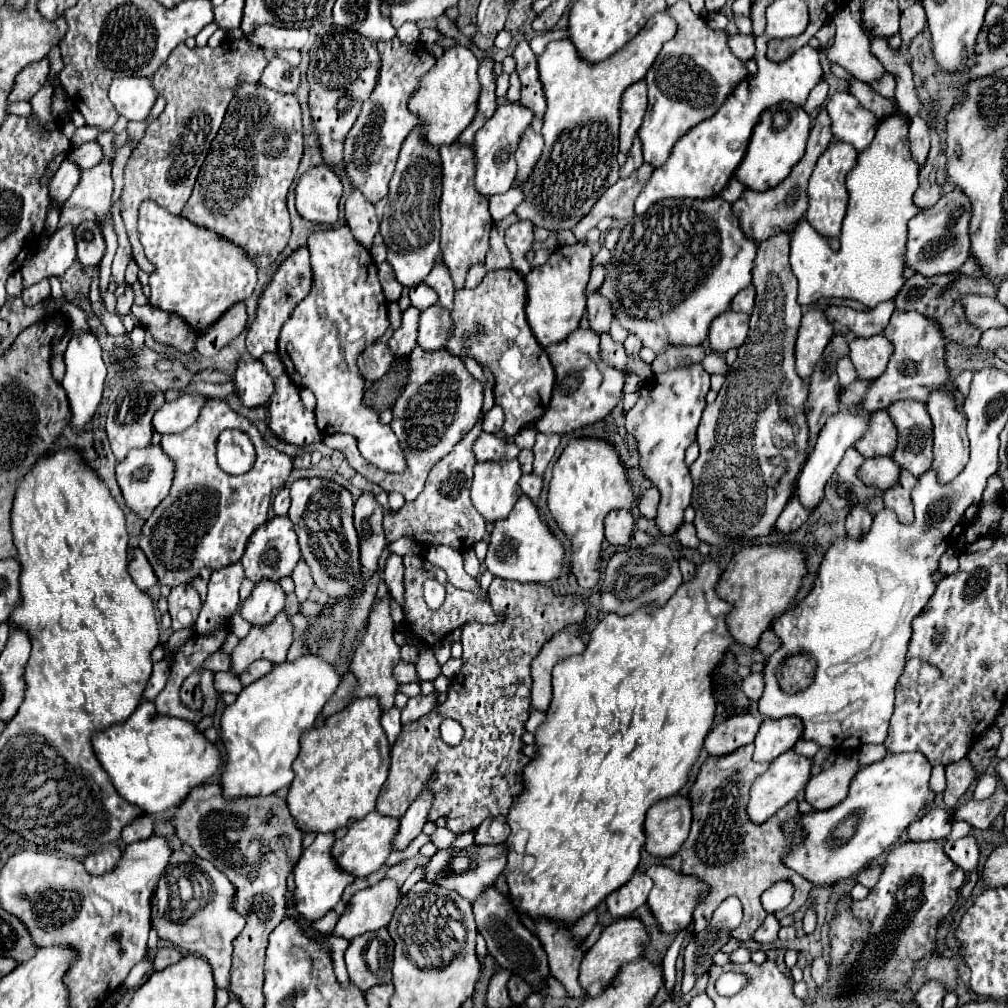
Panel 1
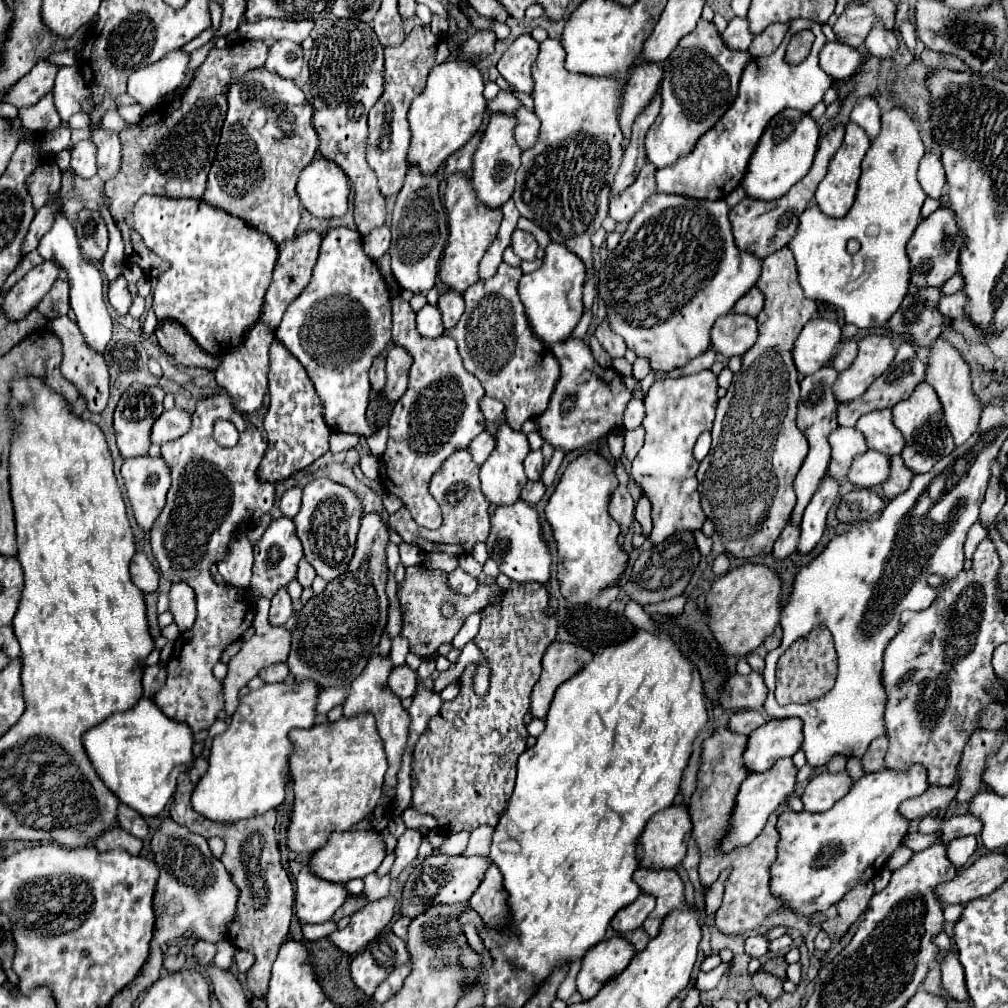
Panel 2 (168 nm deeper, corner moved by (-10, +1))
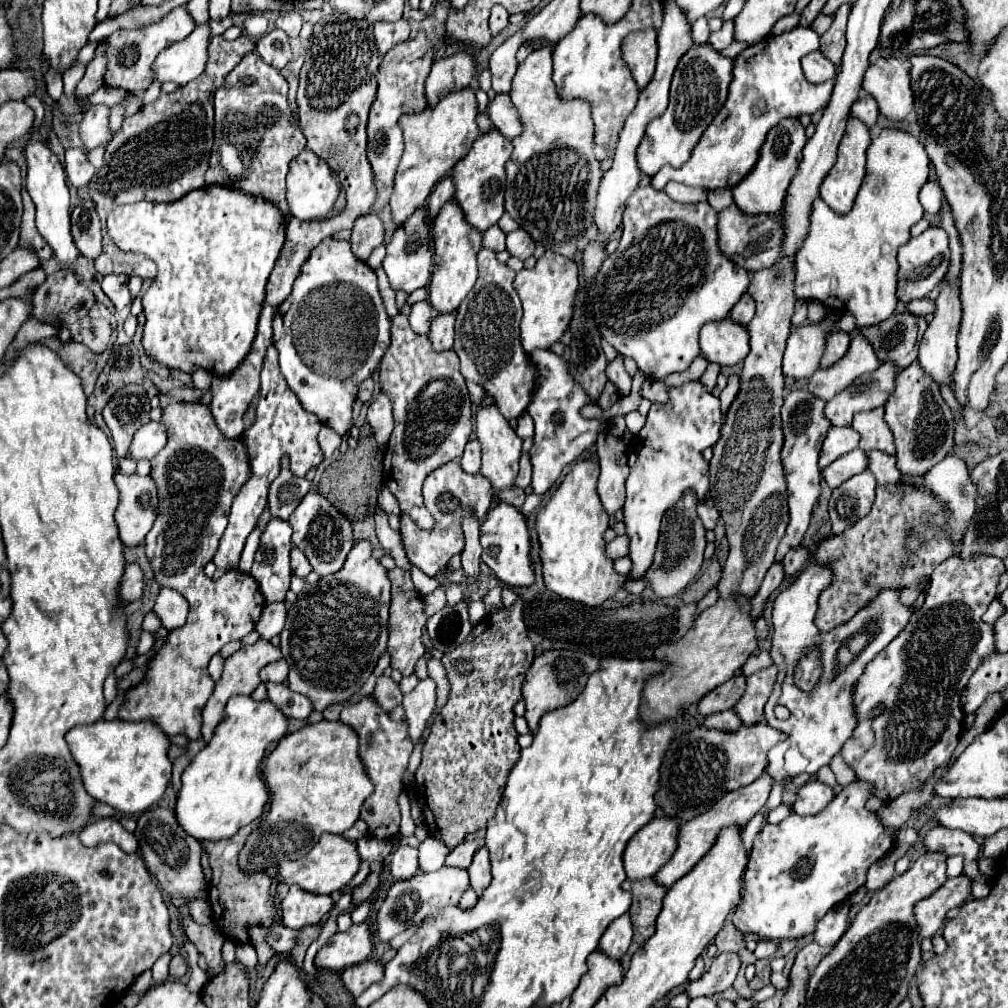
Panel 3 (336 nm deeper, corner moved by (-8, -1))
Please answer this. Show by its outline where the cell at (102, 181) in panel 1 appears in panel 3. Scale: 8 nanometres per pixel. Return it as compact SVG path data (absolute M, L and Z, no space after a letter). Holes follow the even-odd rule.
M104 104L92 106L88 112L84 112L84 118L80 122L80 136L88 150L110 142L110 130L108 130L108 116L110 108Z

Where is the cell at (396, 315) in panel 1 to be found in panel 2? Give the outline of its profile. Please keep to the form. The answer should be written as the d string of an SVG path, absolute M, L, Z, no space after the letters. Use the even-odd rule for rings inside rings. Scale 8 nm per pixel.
M396 294L392 298L392 342L398 346L404 346L414 354L414 364L410 368L410 380L408 380L408 390L404 396L394 404L392 416L390 416L390 438L388 446L382 456L378 456L380 464L380 480L386 486L386 490L394 496L398 496L404 506L412 512L412 518L426 528L438 528L442 524L442 514L440 506L432 498L428 486L432 476L438 472L442 462L454 454L460 448L466 448L474 436L478 436L486 428L486 418L480 410L480 400L484 398L484 388L480 386L480 380L474 374L468 374L462 366L462 358L458 354L458 346L450 336L440 336L436 340L428 340L420 336L416 330L416 314L412 312L410 304Z

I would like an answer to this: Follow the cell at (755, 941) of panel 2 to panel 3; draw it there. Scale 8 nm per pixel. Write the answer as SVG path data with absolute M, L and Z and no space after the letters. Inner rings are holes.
M718 954L712 960L712 966L708 968L708 972L700 980L688 982L684 992L688 994L690 1000L698 998L698 996L718 994L718 992L732 986L732 982L736 980L738 968L740 968L740 956L738 954Z

